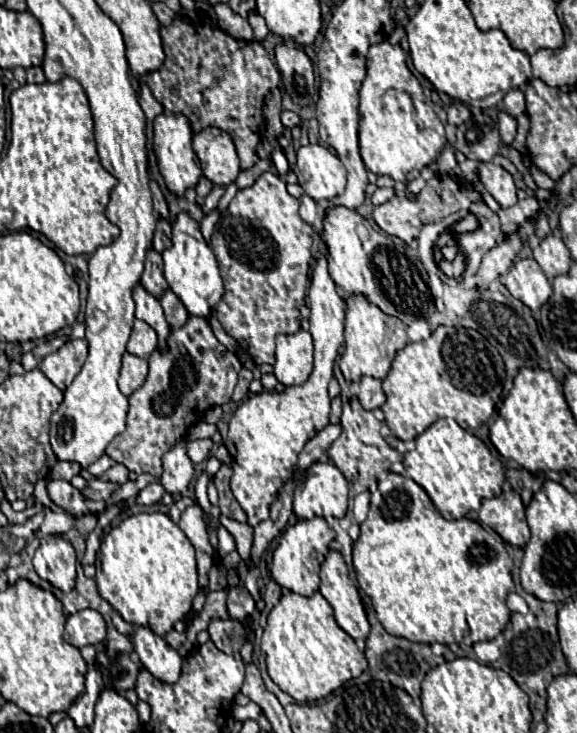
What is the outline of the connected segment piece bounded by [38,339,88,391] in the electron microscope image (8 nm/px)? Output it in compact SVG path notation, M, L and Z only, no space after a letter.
M70 339L58 351L46 355L38 367L60 391L64 391L80 373L86 357L88 357L86 339Z

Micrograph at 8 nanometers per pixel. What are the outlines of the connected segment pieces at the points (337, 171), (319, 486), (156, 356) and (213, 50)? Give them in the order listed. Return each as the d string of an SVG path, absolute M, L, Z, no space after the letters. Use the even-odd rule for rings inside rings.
M324 145L300 147L294 173L304 193L318 203L326 203L344 193L346 167Z
M316 461L302 473L294 489L294 513L298 519L312 519L312 515L344 517L346 507L348 507L348 481L334 463Z
M190 315L180 329L170 329L166 351L156 349L148 361L150 371L144 385L128 397L130 411L126 431L112 439L106 455L110 455L116 463L126 465L128 471L160 477L164 453L188 435L198 409L222 405L232 399L242 363L214 337L208 319L196 315ZM184 393L194 393L194 409Z
M176 15L170 25L162 27L160 37L162 37L166 59L164 59L162 67L148 73L144 77L144 81L148 83L152 95L162 103L164 111L184 113L188 117L194 134L206 127L218 127L222 131L228 131L234 139L242 169L250 169L258 161L256 145L260 143L260 123L254 115L262 115L264 97L270 91L270 87L278 87L280 71L276 69L274 61L270 59L270 55L262 43L234 39L220 27L206 25L206 23L208 21L202 17L198 17L194 23L188 23L180 15Z

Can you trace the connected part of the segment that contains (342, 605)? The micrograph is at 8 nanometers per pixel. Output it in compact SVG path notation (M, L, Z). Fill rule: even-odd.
M330 549L320 565L320 593L332 605L338 625L352 639L368 637L370 623L366 619L358 589L348 577L348 569L340 551Z

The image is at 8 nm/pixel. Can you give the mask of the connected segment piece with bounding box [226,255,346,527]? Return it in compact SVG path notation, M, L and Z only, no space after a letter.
M326 255L322 259L322 263L316 263L314 271L312 271L312 285L310 285L310 293L308 293L308 307L312 311L310 315L310 333L314 337L314 369L308 377L306 383L302 385L292 385L286 387L284 391L262 391L256 395L248 395L248 399L242 401L242 405L236 409L236 413L230 419L230 429L228 429L228 439L226 439L226 447L232 455L232 493L238 499L240 507L244 509L246 517L248 517L248 525L256 527L260 521L266 521L270 515L270 505L276 499L278 491L282 485L286 485L298 471L298 455L304 447L304 443L308 439L312 439L312 435L316 435L316 431L320 431L320 427L324 427L324 423L328 423L330 417L330 397L328 397L328 383L332 379L332 367L338 355L340 345L344 343L344 307L346 301L338 295L336 285L332 281L332 277L328 275L328 263L326 263Z

